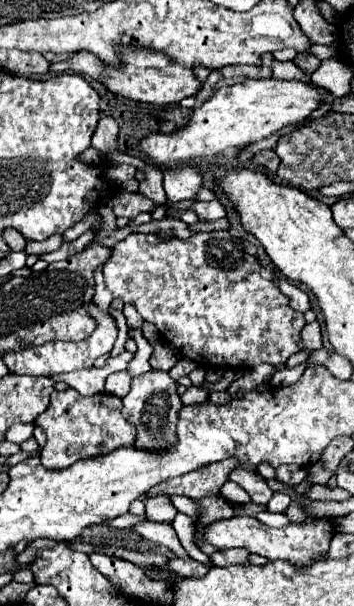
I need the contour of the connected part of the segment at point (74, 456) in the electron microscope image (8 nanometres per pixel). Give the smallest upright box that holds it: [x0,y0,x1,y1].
[35,389,135,469]

